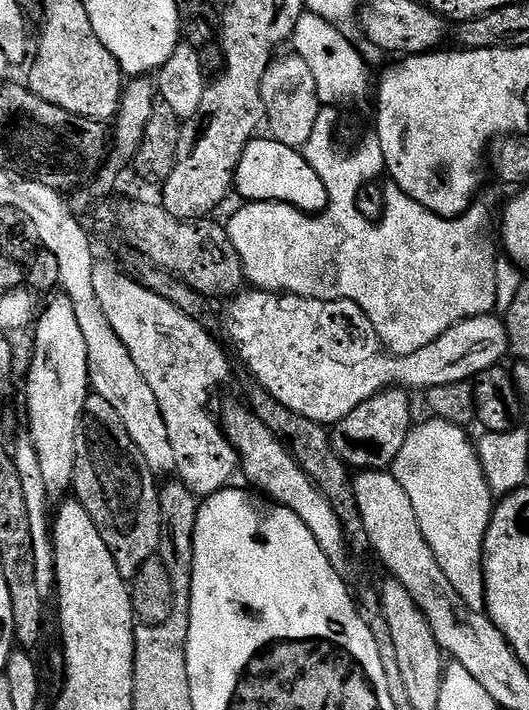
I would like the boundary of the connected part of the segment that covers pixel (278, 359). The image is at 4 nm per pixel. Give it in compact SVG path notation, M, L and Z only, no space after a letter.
M244 290L231 297L227 304L224 320L228 323L228 336L232 339L241 362L248 367L251 379L261 384L274 398L278 398L282 406L294 410L294 414L302 414L302 418L310 418L325 426L339 424L342 418L346 418L346 414L350 414L350 410L362 406L384 389L427 390L434 386L450 386L450 382L475 381L482 370L497 367L503 361L500 359L504 355L507 357L510 352L506 326L496 314L475 316L458 322L446 330L446 334L434 338L430 346L422 346L422 350L393 354L382 350L376 327L370 318L363 320L360 314L324 316L329 305L323 300L308 300L305 296L263 290Z

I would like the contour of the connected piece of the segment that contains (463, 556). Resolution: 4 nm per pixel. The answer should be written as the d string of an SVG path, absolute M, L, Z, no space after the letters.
M428 418L425 424L417 423L406 438L402 450L399 450L396 460L391 464L390 471L402 486L402 490L406 490L410 502L414 502L418 526L422 526L422 534L426 534L426 542L430 542L430 550L434 550L434 558L438 558L442 574L450 578L450 586L458 590L462 602L466 602L470 610L484 612L487 598L484 581L484 539L492 521L494 493L483 472L477 445L468 434L465 429L445 420Z

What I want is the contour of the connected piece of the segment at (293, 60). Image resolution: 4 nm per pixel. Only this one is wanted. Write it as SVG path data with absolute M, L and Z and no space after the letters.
M295 54L277 55L272 65L262 78L262 98L264 99L264 115L266 128L269 128L271 139L282 142L291 148L304 149L313 133L314 122L317 121L322 107L318 98L314 77L306 62Z

